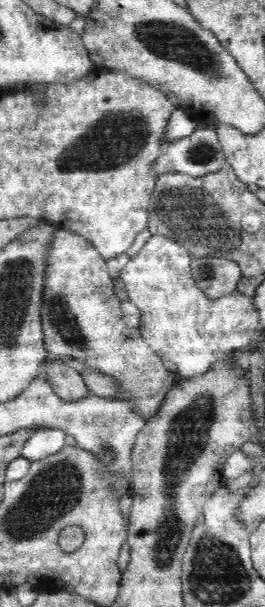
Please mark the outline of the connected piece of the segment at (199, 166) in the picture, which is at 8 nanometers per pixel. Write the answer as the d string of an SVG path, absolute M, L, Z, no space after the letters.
M198 122L190 136L163 143L160 158L154 162L156 176L178 172L200 178L226 166L227 160L215 126Z

